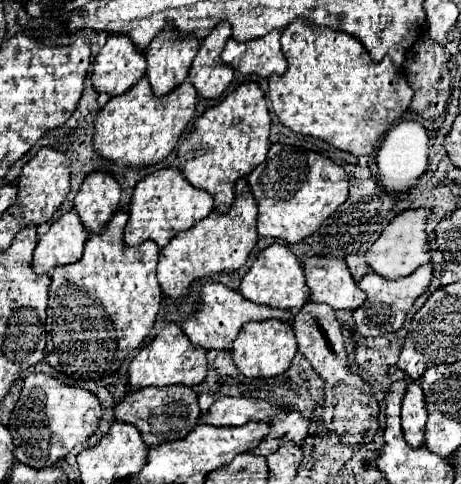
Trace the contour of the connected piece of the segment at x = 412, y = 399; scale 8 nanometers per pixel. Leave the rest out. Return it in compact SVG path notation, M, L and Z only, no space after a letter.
M408 380L408 388L402 400L402 430L410 446L424 444L424 426L426 426L426 404L422 396L422 386L414 380Z

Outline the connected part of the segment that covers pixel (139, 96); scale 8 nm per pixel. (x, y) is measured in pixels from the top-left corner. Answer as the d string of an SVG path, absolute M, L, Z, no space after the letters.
M140 78L128 92L114 96L98 112L94 122L94 148L100 156L118 162L120 166L148 166L164 160L176 146L182 130L194 118L198 92L186 78L180 86L164 96L156 96L148 78Z

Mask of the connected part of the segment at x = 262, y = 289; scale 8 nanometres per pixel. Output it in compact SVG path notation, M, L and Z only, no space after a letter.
M270 244L258 254L252 268L244 274L240 282L240 294L256 304L282 310L298 310L308 302L308 286L302 274L300 260L284 244Z

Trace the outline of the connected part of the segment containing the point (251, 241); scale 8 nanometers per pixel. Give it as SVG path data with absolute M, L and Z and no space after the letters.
M240 178L234 186L234 204L228 212L212 210L206 218L196 222L192 228L180 232L170 240L164 248L160 248L158 260L158 282L166 296L180 298L186 294L186 288L194 278L208 276L212 272L232 272L244 266L248 254L256 246L256 216L258 204L252 198L252 190L248 188L248 180Z

